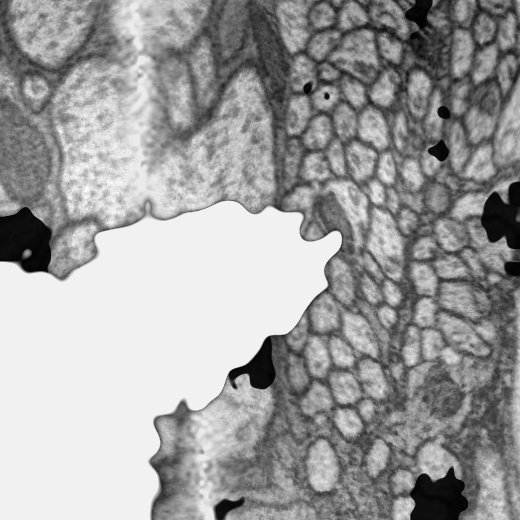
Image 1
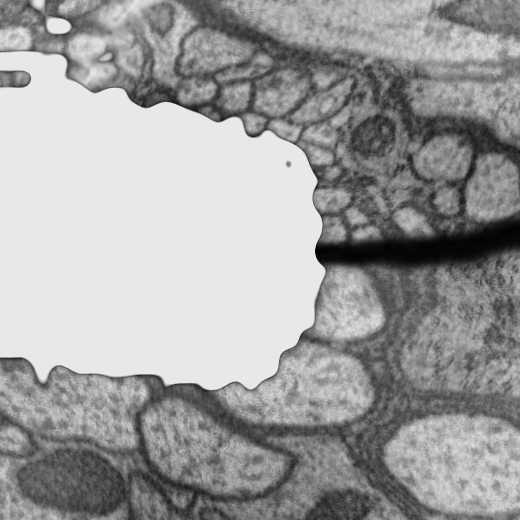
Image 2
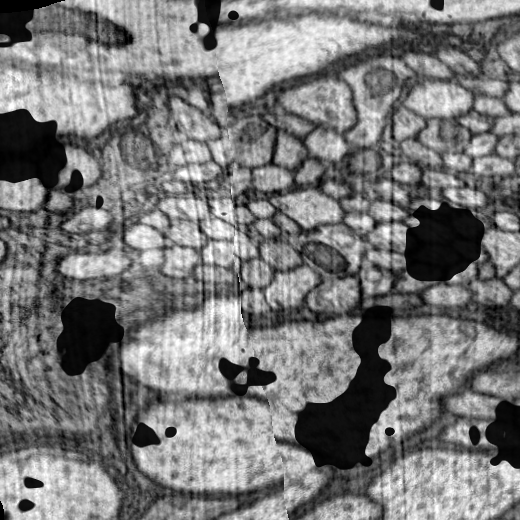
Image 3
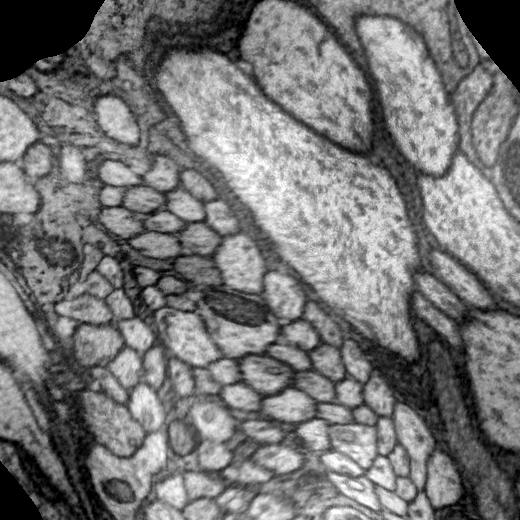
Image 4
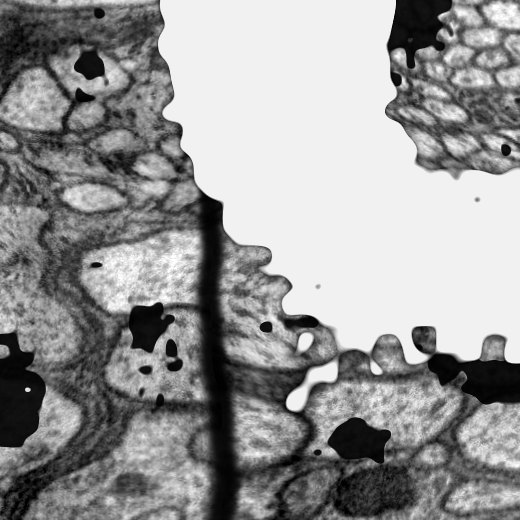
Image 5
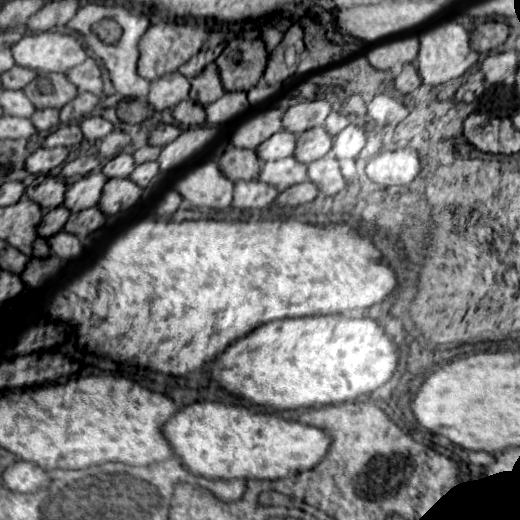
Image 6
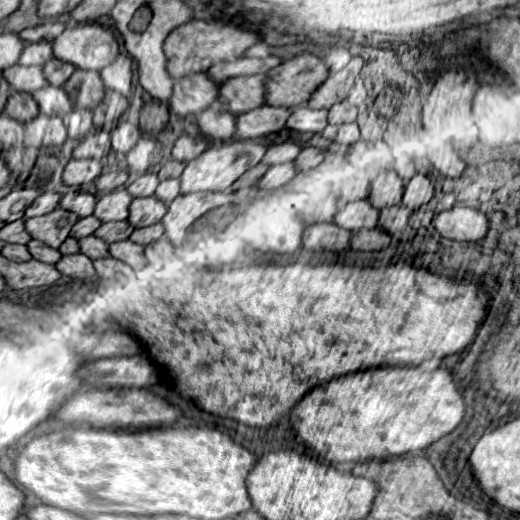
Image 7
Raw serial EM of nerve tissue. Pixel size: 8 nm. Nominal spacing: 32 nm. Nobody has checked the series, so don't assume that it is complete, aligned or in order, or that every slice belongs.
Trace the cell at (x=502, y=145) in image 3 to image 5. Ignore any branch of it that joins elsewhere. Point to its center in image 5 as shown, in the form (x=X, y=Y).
(x=492, y=59)

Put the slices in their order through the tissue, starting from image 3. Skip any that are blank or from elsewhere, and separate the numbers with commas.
3, 6, 2, 1, 7, 4, 5

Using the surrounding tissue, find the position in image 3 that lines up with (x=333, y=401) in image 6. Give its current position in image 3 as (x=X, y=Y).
(x=193, y=491)

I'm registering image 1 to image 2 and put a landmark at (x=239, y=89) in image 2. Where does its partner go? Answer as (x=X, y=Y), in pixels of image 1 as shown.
(x=456, y=270)

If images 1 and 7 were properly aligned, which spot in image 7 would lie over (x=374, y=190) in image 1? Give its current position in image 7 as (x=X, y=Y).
(x=168, y=194)

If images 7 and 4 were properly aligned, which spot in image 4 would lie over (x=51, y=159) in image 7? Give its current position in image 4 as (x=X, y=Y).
(x=291, y=484)

